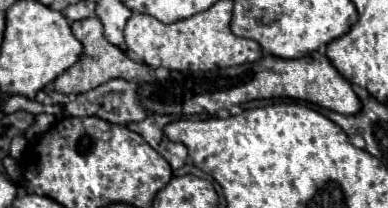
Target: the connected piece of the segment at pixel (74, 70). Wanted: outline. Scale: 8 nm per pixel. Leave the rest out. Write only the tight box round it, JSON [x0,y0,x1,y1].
[54,17,154,95]

